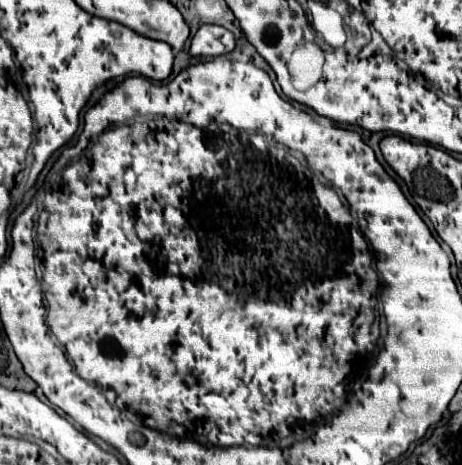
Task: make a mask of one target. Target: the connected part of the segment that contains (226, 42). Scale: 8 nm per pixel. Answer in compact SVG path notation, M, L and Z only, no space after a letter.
M201 25L201 29L195 33L191 41L191 55L227 55L235 49L235 37L229 33L229 29L221 25Z

